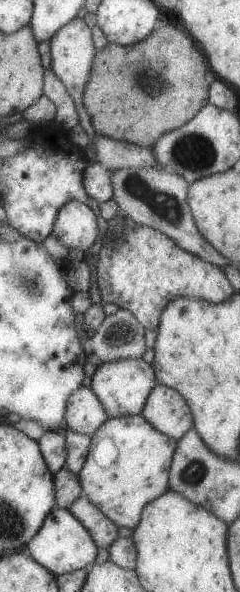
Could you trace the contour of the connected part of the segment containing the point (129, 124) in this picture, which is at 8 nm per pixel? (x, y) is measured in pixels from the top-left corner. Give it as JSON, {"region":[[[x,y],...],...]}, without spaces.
{"region":[[[163,22],[142,41],[129,45],[129,56],[143,56],[143,80],[139,76],[141,60],[133,58],[133,68],[119,70],[117,60],[127,60],[125,52],[123,46],[113,43],[96,51],[82,101],[95,134],[152,147],[162,134],[185,124],[208,103],[205,56],[183,30],[171,24],[163,26]]]}

